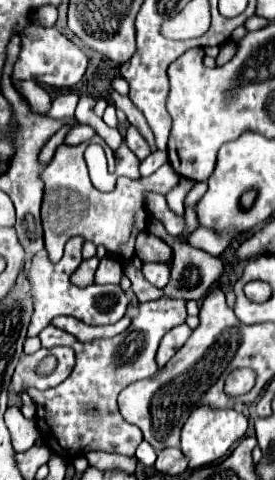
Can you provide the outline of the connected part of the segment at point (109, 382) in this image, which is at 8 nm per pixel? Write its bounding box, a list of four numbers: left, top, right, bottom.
[27,299,185,459]

